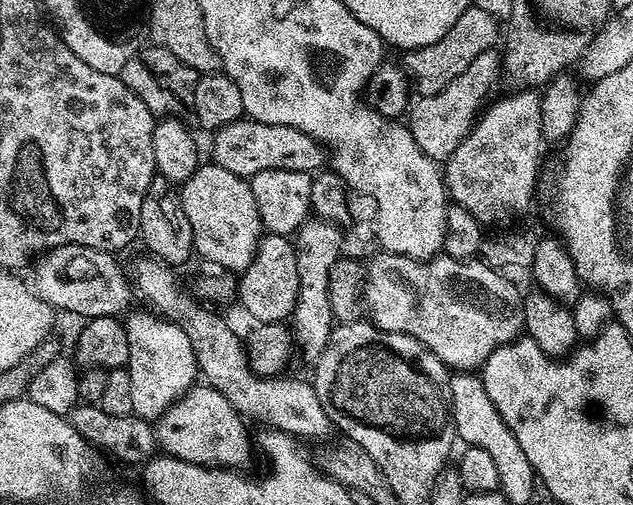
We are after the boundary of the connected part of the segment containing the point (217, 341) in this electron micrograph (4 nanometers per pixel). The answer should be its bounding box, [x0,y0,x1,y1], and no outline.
[128,257,332,441]

